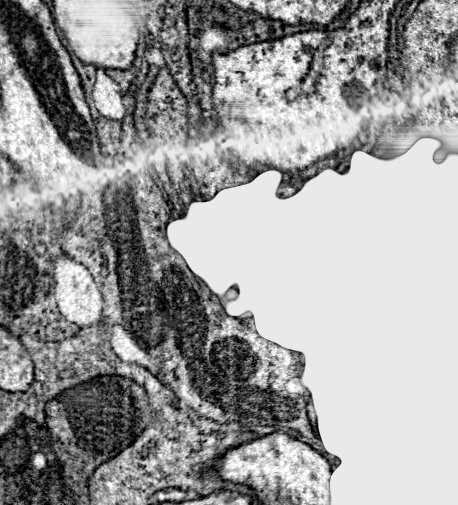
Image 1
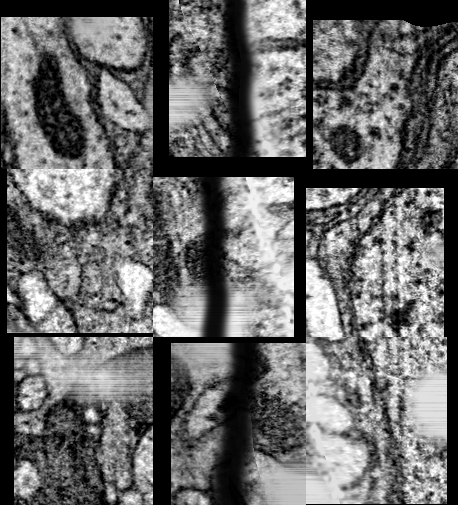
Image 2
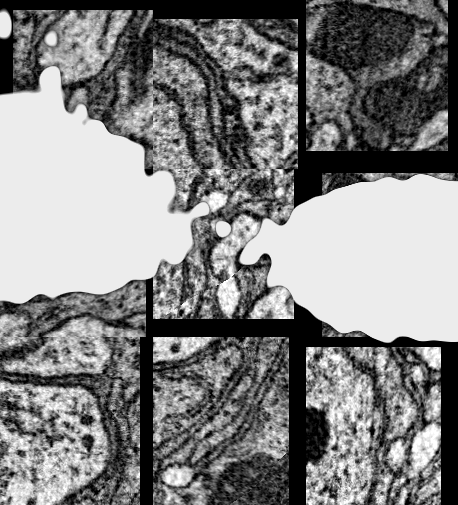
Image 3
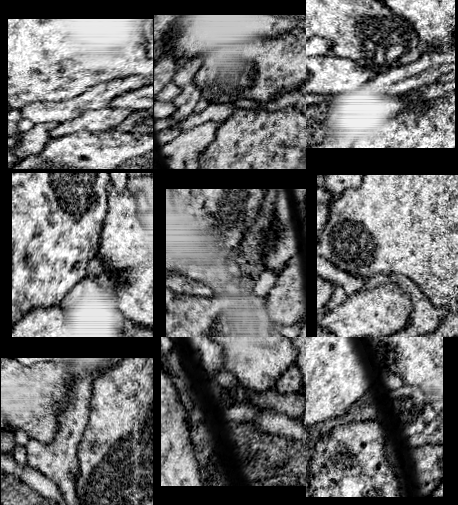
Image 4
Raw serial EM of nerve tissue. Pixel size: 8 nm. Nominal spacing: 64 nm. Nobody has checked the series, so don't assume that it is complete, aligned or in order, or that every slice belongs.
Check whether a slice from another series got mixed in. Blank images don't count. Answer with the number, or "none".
4

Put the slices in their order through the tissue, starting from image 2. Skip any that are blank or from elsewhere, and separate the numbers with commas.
2, 1, 3

